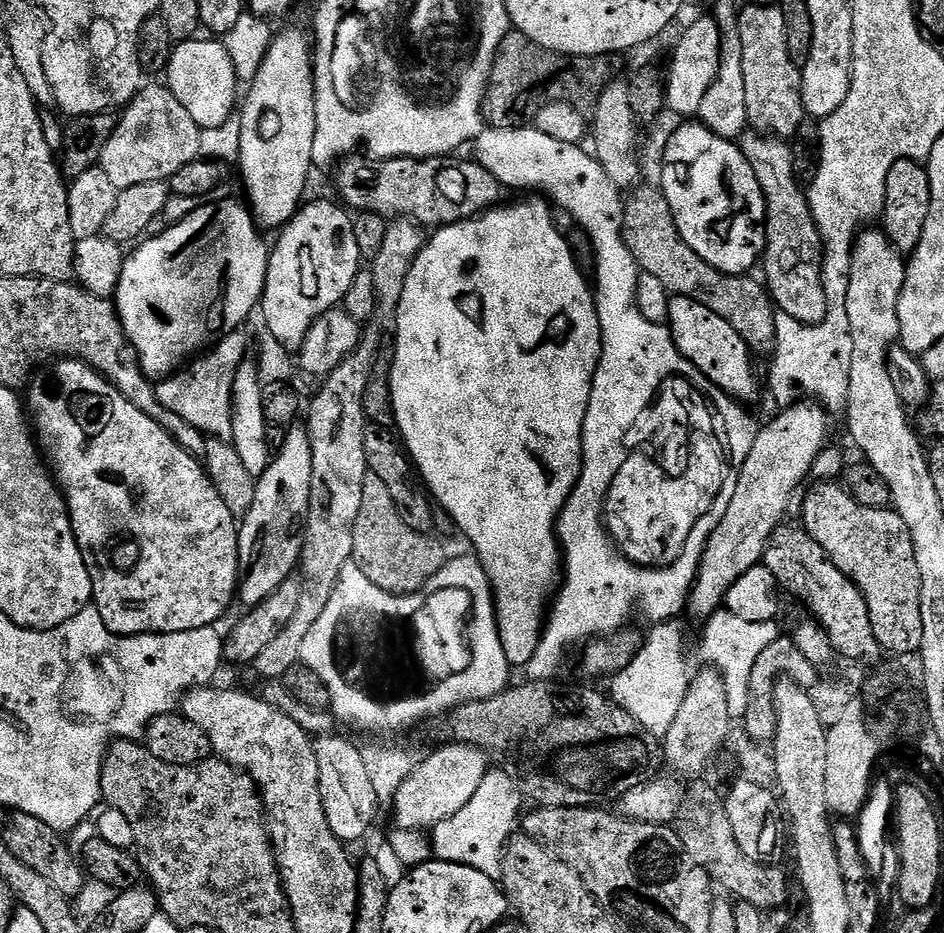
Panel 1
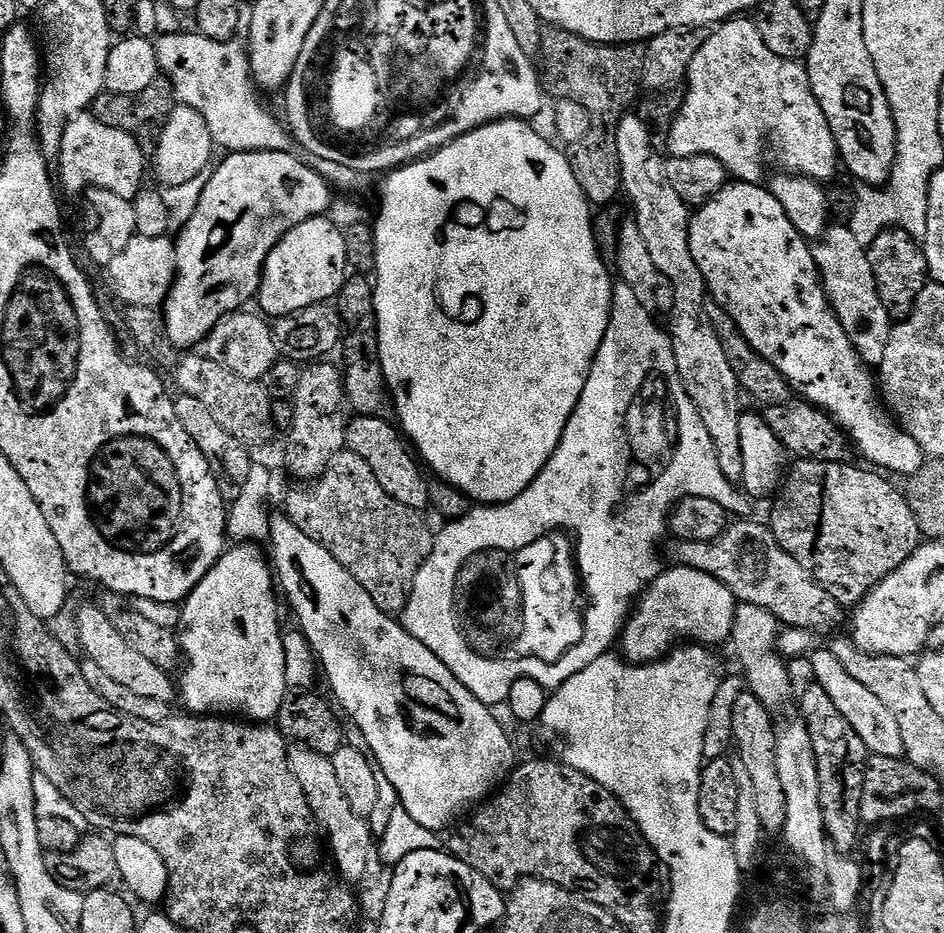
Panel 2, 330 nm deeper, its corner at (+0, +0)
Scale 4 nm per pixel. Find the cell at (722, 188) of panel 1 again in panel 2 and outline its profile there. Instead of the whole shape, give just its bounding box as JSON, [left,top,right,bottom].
[692,182,926,478]

